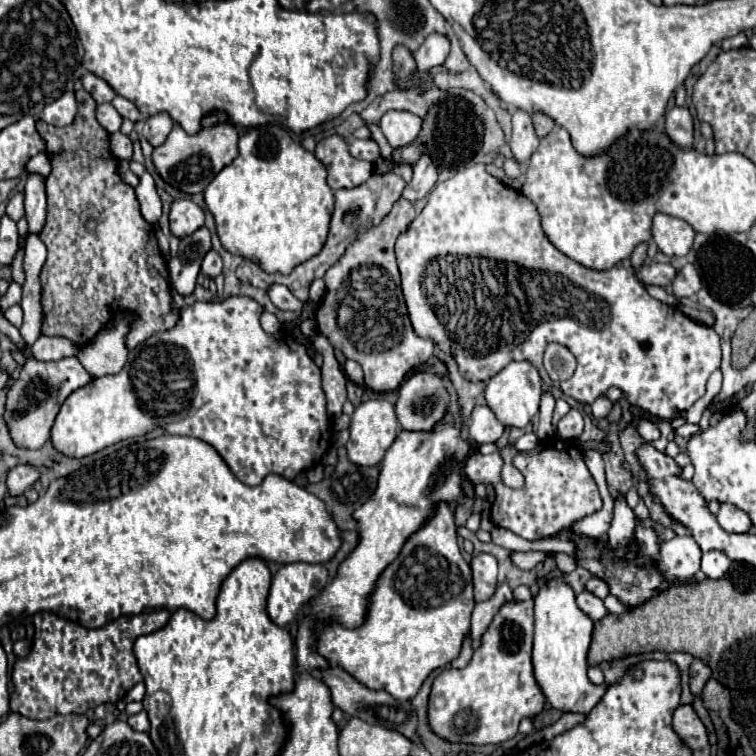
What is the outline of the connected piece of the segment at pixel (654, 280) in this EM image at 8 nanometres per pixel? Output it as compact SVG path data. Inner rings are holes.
M643 264L639 270L635 270L635 276L643 284L651 286L667 286L675 278L675 268L671 264Z

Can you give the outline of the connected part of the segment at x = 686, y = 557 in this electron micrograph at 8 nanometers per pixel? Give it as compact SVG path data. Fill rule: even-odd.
M675 536L661 544L657 566L663 566L665 580L687 580L701 570L701 548L693 536Z

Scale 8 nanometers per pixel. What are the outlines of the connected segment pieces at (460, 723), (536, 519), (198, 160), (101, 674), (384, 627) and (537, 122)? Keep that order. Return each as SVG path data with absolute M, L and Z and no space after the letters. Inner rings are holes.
M533 600L505 604L481 636L481 646L471 662L461 668L445 668L431 686L427 720L429 728L447 742L501 744L517 734L523 718L537 716L545 696L535 682L531 666Z
M549 440L535 452L517 452L513 456L513 466L525 476L525 486L521 490L507 488L501 480L503 458L501 452L489 456L473 452L465 462L465 476L473 484L491 484L495 488L495 504L491 508L491 522L495 526L507 528L525 540L539 540L569 530L581 518L601 510L601 496L597 484L583 460L581 450L565 440Z
M213 112L209 116L205 116L203 122L203 130L199 134L189 136L179 124L173 124L171 134L167 136L167 140L157 146L151 154L155 172L173 188L187 192L187 194L197 194L203 192L209 182L215 178L215 174L219 174L219 170L227 164L231 164L237 158L237 130L223 120L225 116L219 112Z
M37 612L35 622L35 640L29 656L19 658L13 668L13 694L11 710L27 718L37 716L55 716L55 714L85 714L87 710L97 708L105 702L119 702L137 682L143 682L143 676L137 668L133 654L133 642L129 638L129 616L119 616L117 620L101 628L85 628L77 622L59 618L51 612Z
M437 502L435 514L431 514L431 518L427 518L427 522L423 522L423 526L407 538L399 556L377 578L375 590L369 596L363 624L359 628L345 628L337 622L327 624L317 634L315 650L327 662L347 670L369 690L387 690L397 700L411 700L421 688L423 680L429 676L429 672L449 664L459 656L463 636L469 632L473 606L475 600L471 568L463 560L457 546L453 512L447 502Z
M535 114L535 116L533 116L533 128L535 128L535 134L537 134L539 138L547 136L547 134L553 130L553 126L555 126L555 122L553 122L551 118L547 118L547 116L543 116L543 114Z

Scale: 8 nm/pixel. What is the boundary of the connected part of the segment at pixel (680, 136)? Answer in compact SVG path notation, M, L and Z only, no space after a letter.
M675 106L665 116L665 132L679 148L689 148L693 144L693 118L687 108Z

